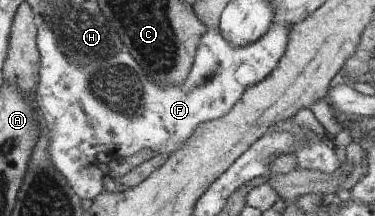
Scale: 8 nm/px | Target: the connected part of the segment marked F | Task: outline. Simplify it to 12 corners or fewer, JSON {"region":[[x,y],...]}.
{"region":[[39,19],[35,106],[75,194],[99,153],[175,153],[285,54],[287,25],[201,37],[161,88],[129,51],[69,62]]}

